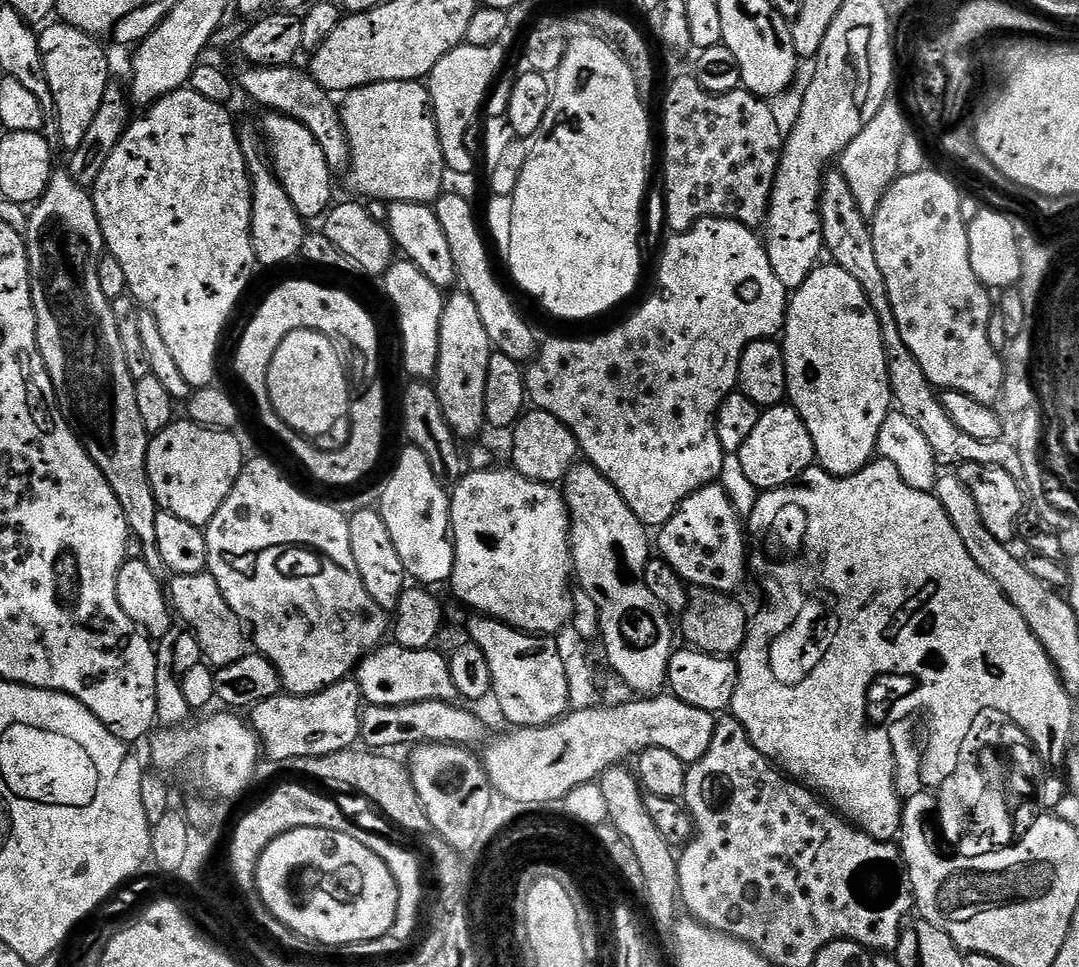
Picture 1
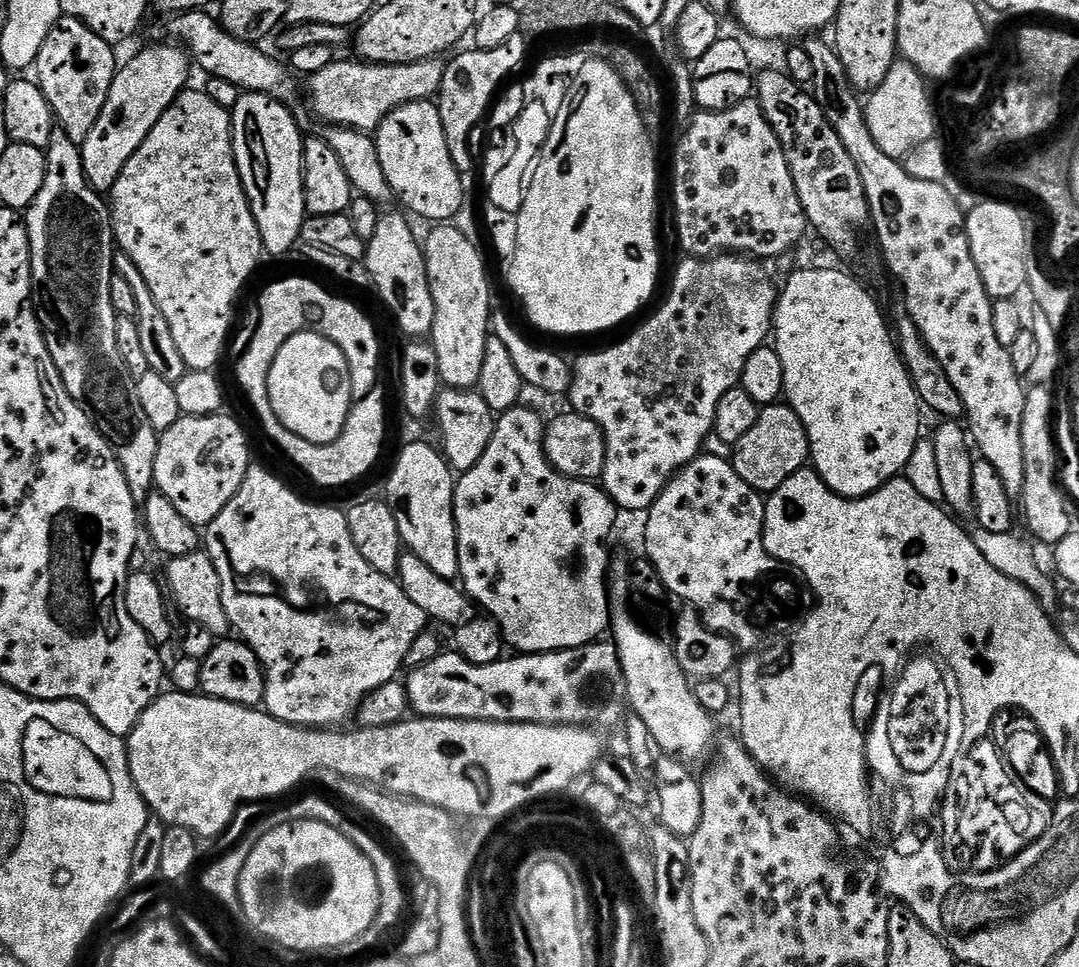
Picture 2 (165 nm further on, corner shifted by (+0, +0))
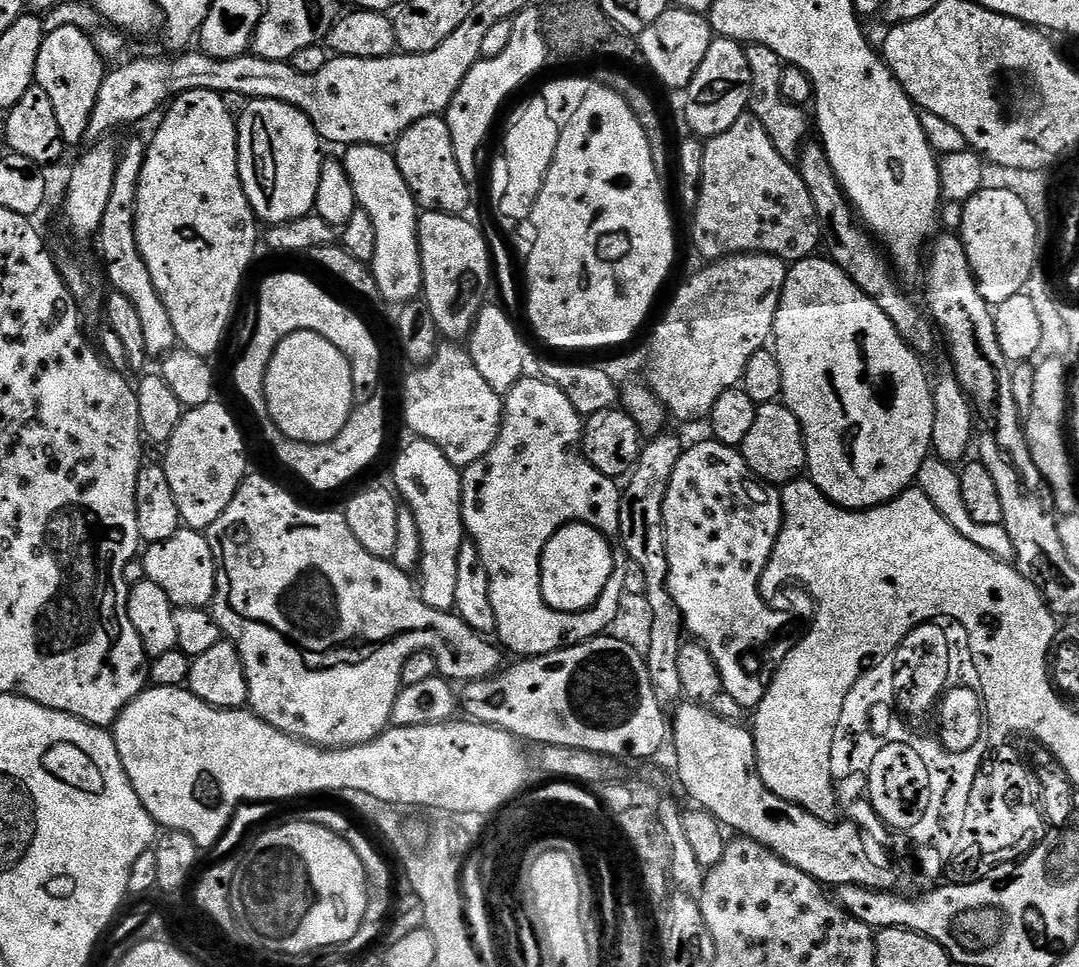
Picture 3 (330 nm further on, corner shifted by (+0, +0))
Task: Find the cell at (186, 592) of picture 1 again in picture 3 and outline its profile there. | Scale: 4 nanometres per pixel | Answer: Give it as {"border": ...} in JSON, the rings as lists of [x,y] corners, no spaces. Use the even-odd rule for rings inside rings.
{"border":[[[181,526],[174,534],[174,538],[166,538],[166,542],[147,545],[143,549],[142,559],[145,574],[154,586],[159,586],[170,598],[170,602],[177,608],[208,608],[216,597],[216,559],[214,550],[210,550],[210,542],[203,531],[187,526]]]}

